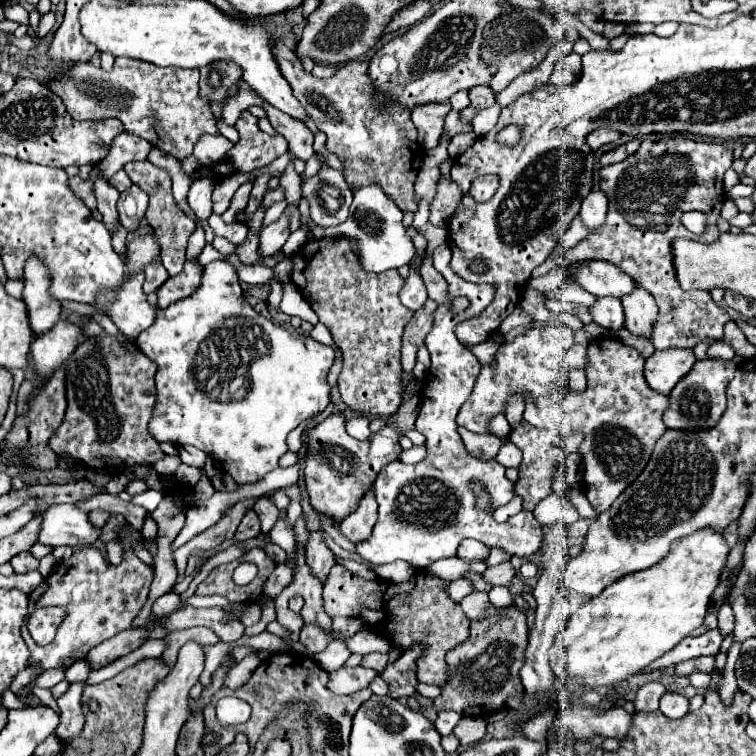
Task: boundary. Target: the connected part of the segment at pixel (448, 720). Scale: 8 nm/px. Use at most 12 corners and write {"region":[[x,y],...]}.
{"region":[[442,711],[434,727],[440,735],[452,733],[460,713]]}

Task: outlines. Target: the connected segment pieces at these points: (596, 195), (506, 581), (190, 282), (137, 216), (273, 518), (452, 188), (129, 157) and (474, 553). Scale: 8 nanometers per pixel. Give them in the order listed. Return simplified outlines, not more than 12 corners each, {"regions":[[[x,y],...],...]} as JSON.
{"regions":[[[592,191],[582,201],[578,217],[590,233],[606,221],[608,197]],[[510,561],[482,573],[490,585],[510,585],[516,569]],[[186,261],[184,269],[156,291],[158,307],[190,297],[202,271]],[[138,185],[120,193],[120,223],[128,231],[144,217],[148,193]],[[270,496],[255,505],[261,531],[269,533],[279,518]],[[442,177],[430,205],[430,223],[446,225],[462,197],[460,187]],[[122,131],[102,169],[110,179],[130,161],[146,159],[152,145]],[[475,539],[458,547],[462,559],[484,559],[488,547]]]}

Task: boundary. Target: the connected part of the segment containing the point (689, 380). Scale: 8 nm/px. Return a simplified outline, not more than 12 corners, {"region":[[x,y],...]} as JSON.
{"region":[[696,361],[670,393],[670,429],[714,427],[734,361]]}

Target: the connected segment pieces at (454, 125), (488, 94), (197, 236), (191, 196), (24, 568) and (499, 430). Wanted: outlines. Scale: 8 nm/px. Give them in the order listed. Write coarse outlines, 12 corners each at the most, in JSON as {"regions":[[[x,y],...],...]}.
{"regions":[[[458,111],[446,115],[444,127],[450,131],[450,137],[472,129],[460,121]],[[474,87],[470,105],[474,109],[488,109],[496,103],[488,87]],[[202,225],[196,227],[188,243],[192,243],[192,257],[206,245]],[[202,177],[188,191],[188,205],[200,219],[212,215],[216,181]],[[28,551],[12,557],[14,573],[38,569],[38,559]],[[506,415],[492,417],[488,423],[490,433],[496,437],[510,435]]]}

